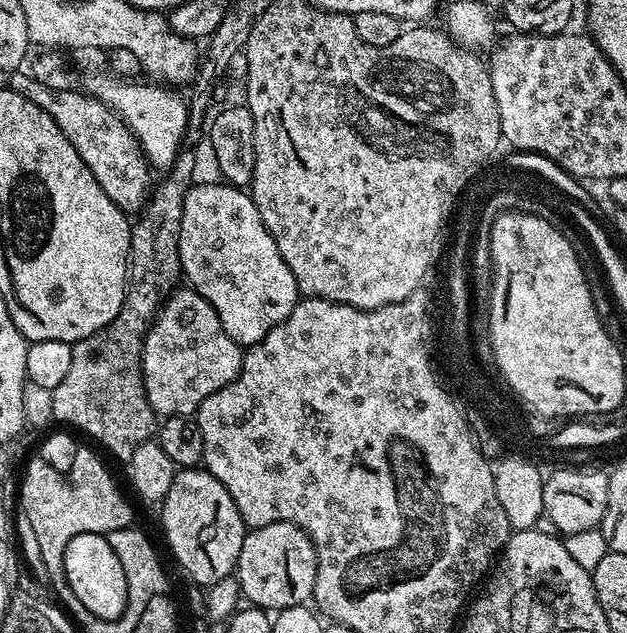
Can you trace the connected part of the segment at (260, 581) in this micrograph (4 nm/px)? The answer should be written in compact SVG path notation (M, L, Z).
M277 522L252 527L243 538L237 579L248 605L264 610L306 605L315 590L315 548L311 539L295 524Z

